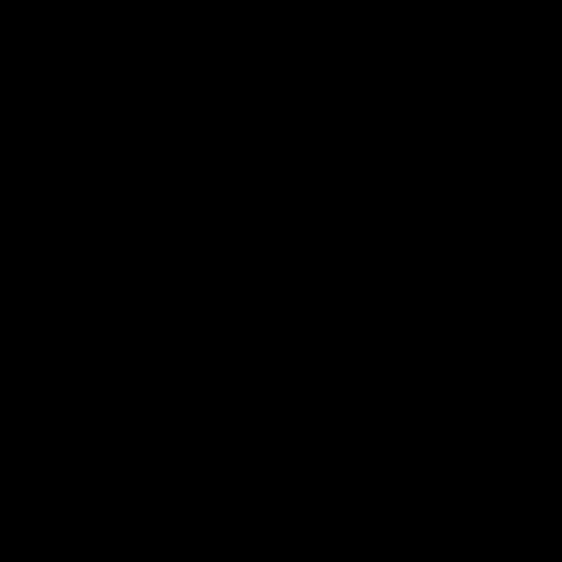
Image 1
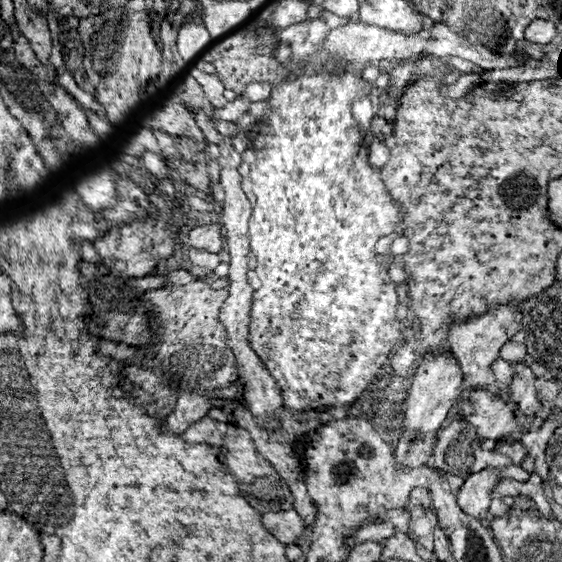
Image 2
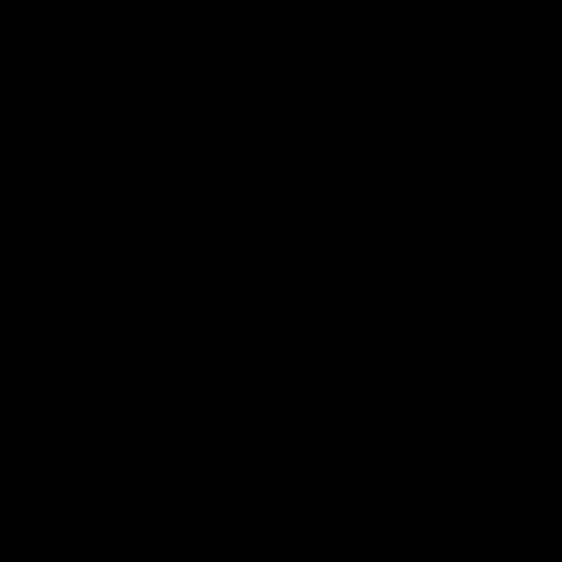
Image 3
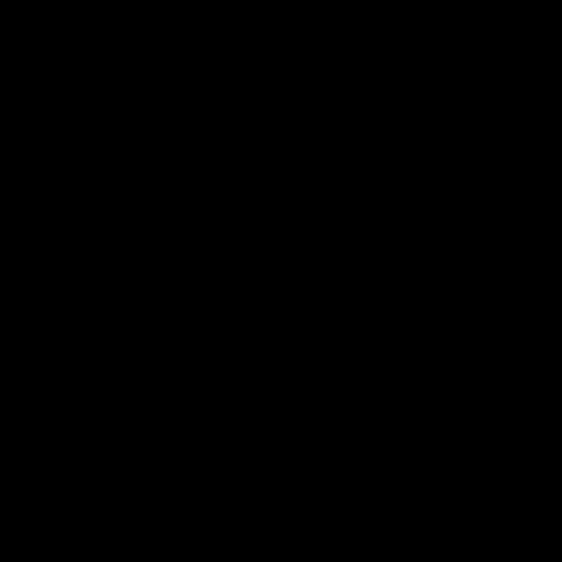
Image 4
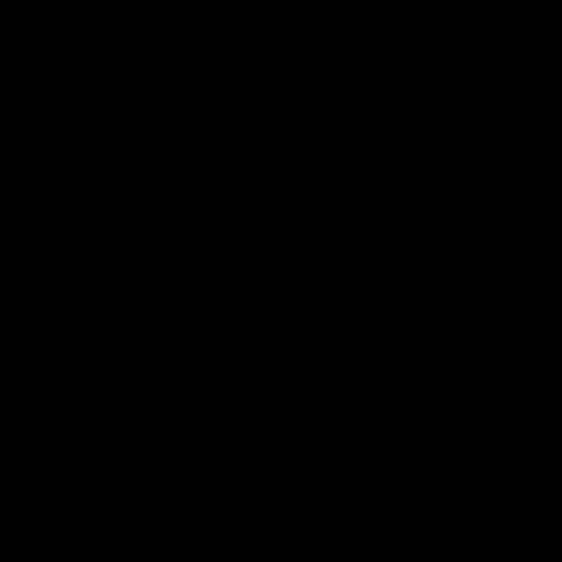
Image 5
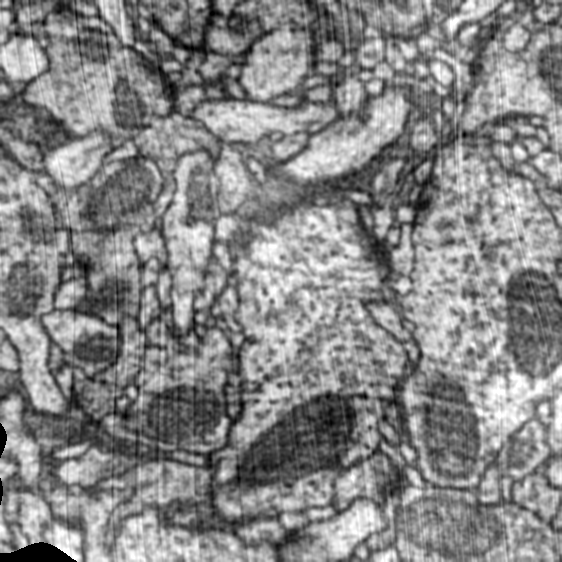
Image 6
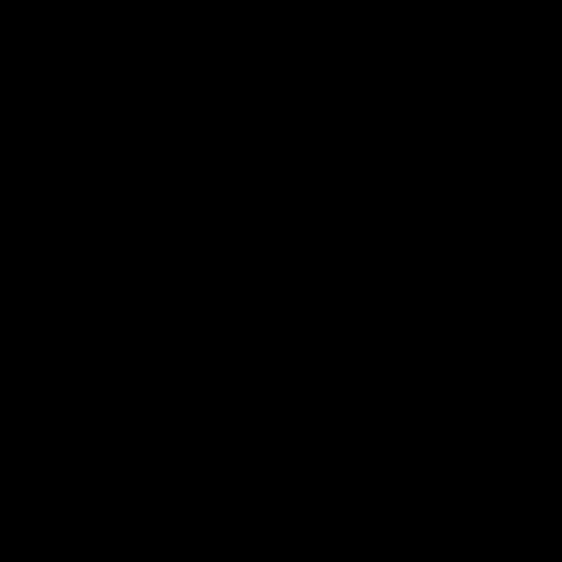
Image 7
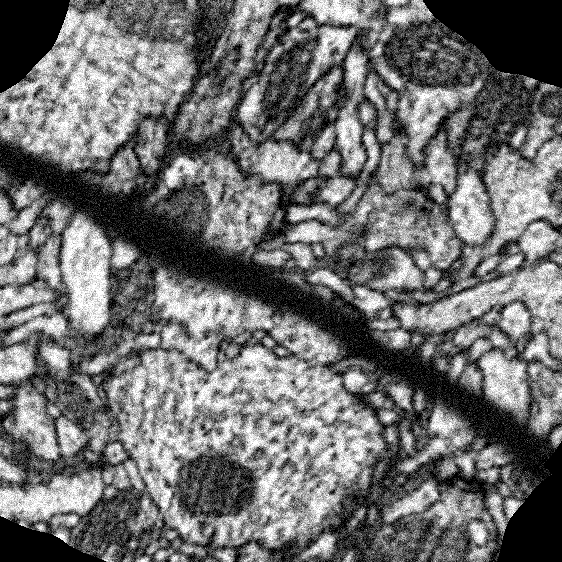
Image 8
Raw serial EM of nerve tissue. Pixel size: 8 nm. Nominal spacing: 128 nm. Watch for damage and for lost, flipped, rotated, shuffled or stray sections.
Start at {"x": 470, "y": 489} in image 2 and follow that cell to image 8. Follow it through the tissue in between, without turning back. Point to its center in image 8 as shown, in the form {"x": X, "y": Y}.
{"x": 34, "y": 428}

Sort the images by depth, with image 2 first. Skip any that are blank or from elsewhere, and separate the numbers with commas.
2, 8, 6

